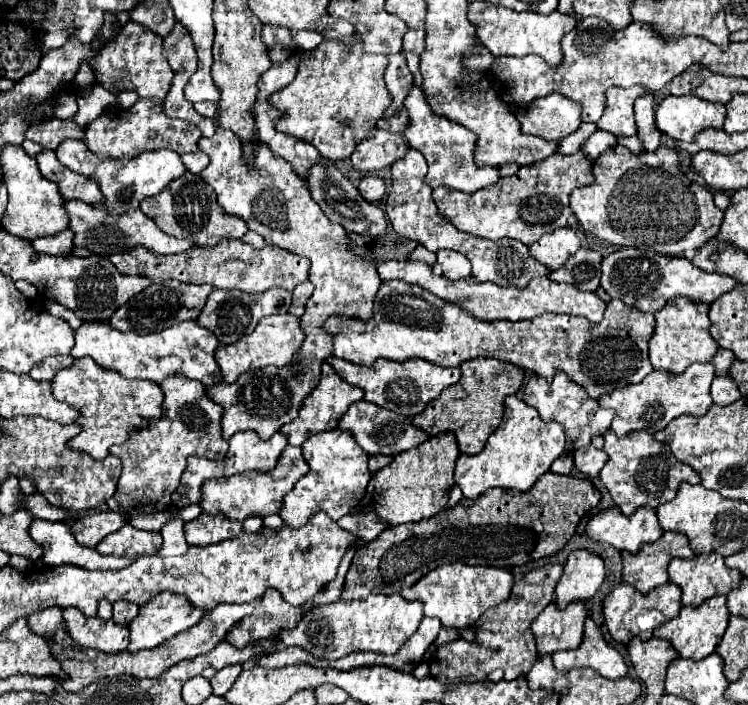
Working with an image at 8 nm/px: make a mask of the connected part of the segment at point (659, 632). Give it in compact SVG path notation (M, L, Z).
M721 595L721 597L711 597L709 601L705 601L701 607L683 607L679 617L663 623L661 627L657 627L653 631L655 637L661 637L661 639L667 639L673 643L675 651L679 653L679 657L685 657L685 659L703 659L707 655L711 655L717 647L717 643L721 641L727 625L729 625L729 609L727 609L727 597Z

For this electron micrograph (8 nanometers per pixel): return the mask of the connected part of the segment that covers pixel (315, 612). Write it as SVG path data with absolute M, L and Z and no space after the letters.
M399 593L389 597L369 595L363 601L335 601L309 609L295 629L279 633L279 641L287 647L301 647L317 659L335 661L353 651L373 651L381 655L393 655L401 645L417 631L423 619L423 605L419 601L407 601Z

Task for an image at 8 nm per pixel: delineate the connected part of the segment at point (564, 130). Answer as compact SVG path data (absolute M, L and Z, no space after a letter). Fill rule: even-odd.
M553 93L519 107L515 117L521 123L523 133L537 135L547 141L561 141L579 129L581 105L561 93Z

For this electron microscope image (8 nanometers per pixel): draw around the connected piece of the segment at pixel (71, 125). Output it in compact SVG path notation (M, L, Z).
M49 119L41 121L39 125L31 125L25 131L25 139L31 139L45 149L57 149L61 145L61 139L83 139L85 129L77 125L75 121L63 119Z

